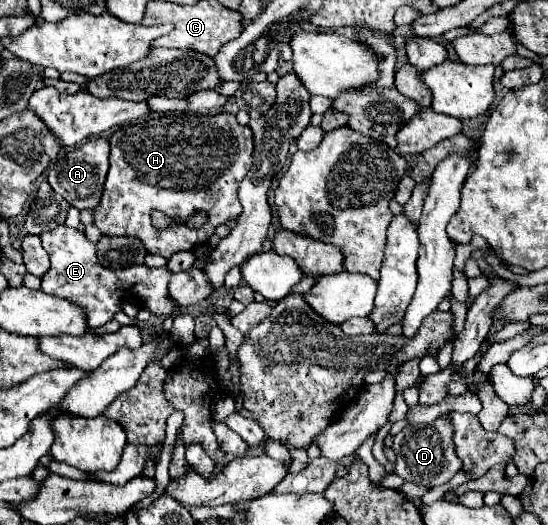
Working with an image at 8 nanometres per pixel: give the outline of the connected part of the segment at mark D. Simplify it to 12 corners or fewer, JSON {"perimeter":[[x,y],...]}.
{"perimeter":[[446,416],[392,440],[396,474],[428,488],[462,462]]}

